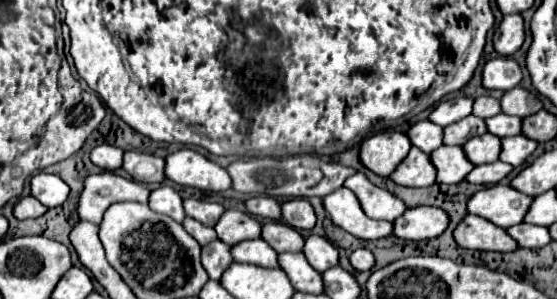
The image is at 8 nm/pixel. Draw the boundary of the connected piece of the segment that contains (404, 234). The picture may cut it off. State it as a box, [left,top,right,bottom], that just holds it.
[395,206,449,240]

